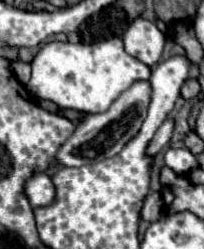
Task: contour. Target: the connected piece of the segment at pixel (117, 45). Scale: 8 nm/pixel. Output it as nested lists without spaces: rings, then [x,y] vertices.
[[[109,38],[90,43],[51,42],[45,44],[31,62],[33,74],[27,92],[35,100],[51,100],[59,108],[71,108],[87,114],[105,112],[113,100],[133,82],[147,80],[151,68],[129,56],[121,38]]]

